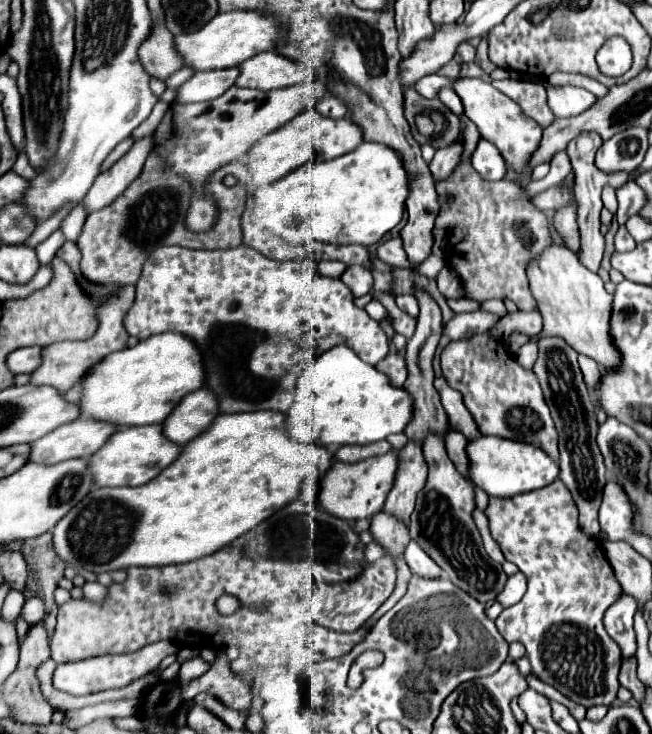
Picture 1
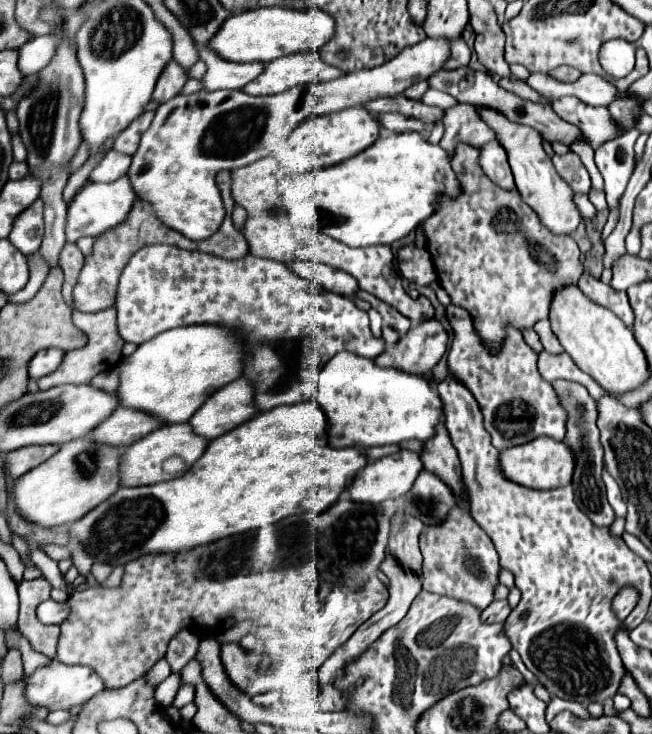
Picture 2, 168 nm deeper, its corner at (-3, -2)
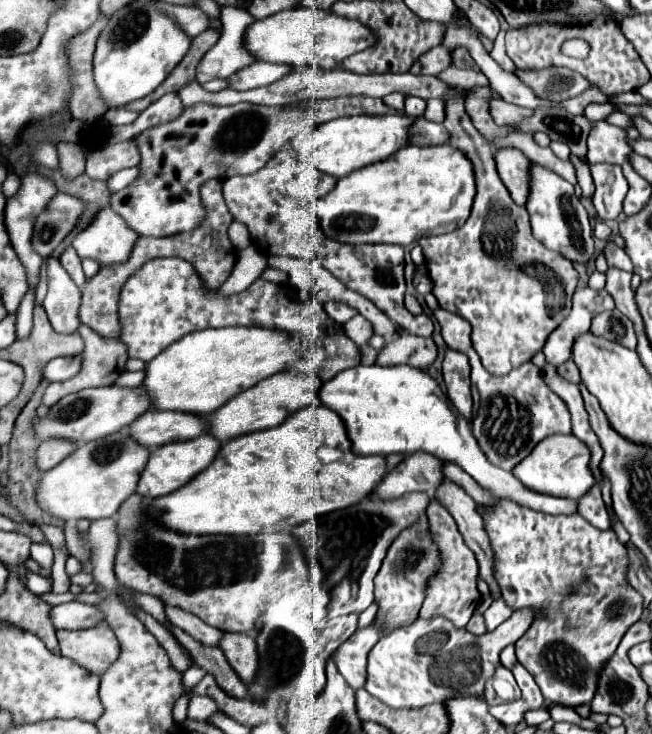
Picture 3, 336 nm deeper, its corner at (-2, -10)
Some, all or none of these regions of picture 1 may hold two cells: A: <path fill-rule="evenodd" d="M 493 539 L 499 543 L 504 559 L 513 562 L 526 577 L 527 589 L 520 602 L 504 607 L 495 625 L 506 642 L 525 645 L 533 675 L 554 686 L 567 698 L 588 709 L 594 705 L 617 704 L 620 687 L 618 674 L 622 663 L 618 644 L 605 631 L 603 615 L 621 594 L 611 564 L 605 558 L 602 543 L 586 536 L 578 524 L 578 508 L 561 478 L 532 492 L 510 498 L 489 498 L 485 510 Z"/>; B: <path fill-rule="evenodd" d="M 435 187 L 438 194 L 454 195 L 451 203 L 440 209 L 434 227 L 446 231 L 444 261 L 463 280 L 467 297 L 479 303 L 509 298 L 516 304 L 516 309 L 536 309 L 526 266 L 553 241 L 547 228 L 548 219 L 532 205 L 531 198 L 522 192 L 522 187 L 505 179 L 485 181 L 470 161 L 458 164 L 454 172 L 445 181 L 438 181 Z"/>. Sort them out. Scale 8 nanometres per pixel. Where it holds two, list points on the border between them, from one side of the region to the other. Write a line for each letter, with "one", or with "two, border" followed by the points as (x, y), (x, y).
A: one
B: one

